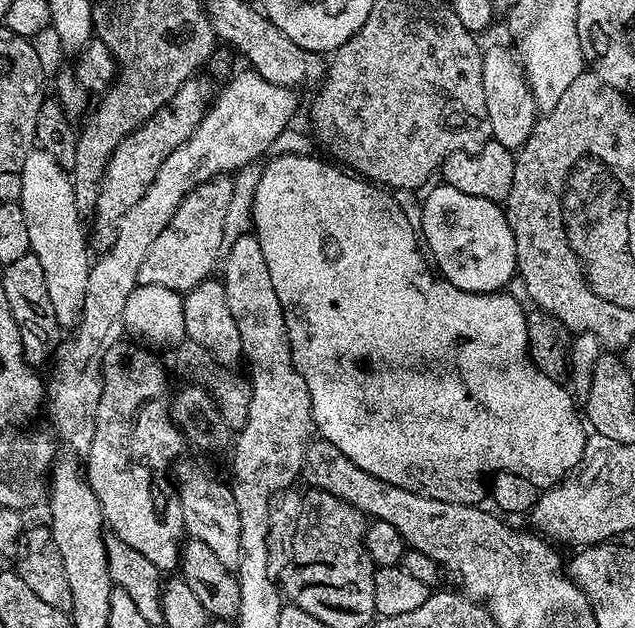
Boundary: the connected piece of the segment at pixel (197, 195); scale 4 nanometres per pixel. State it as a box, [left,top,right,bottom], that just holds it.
[138,177,232,294]

